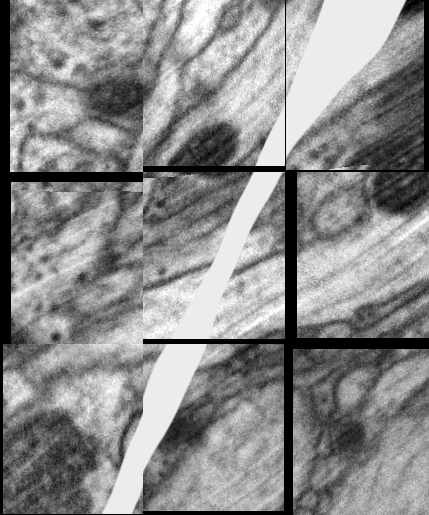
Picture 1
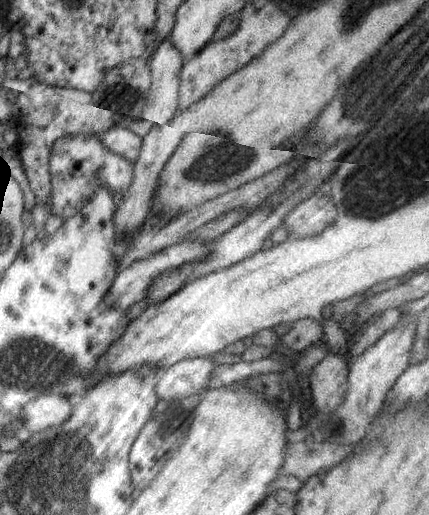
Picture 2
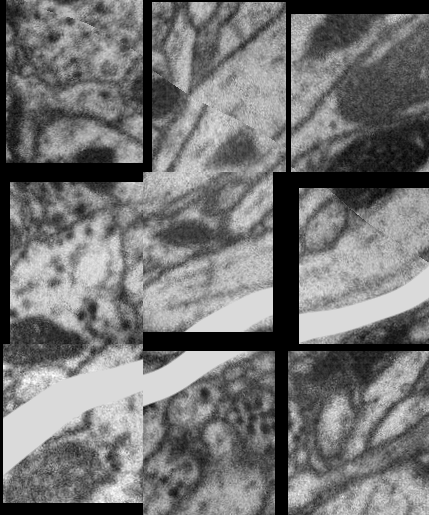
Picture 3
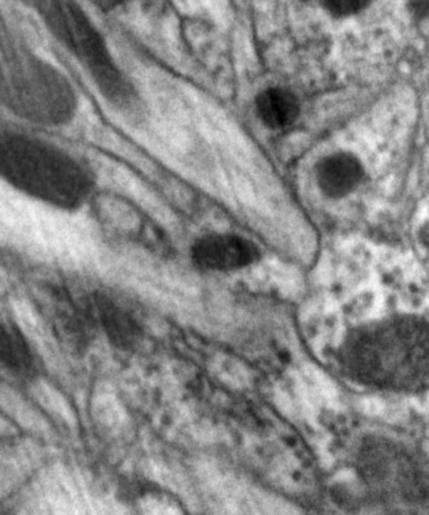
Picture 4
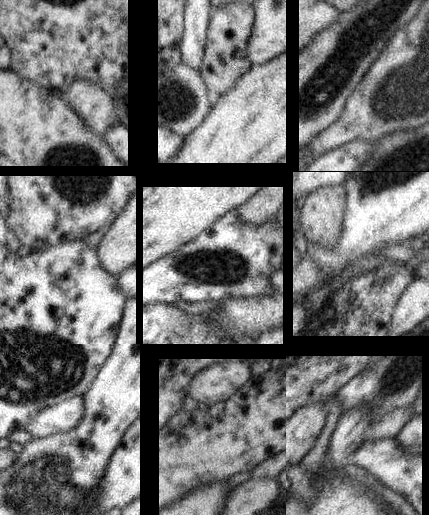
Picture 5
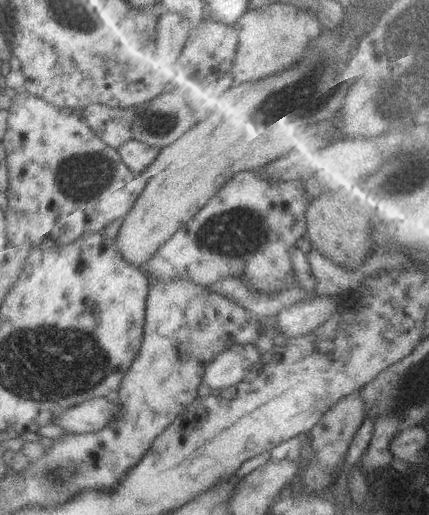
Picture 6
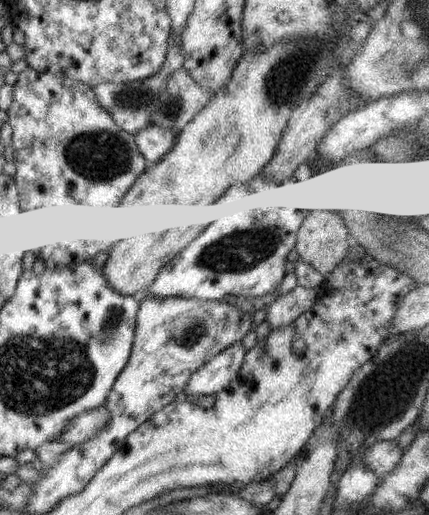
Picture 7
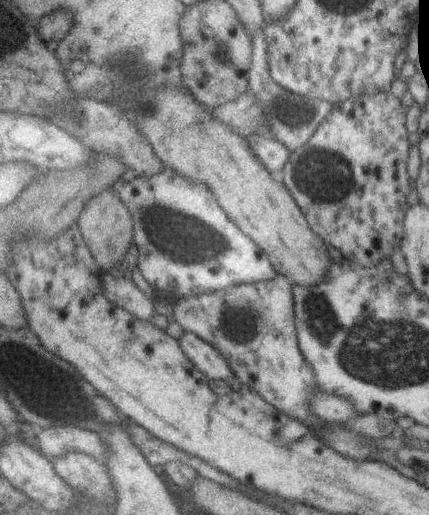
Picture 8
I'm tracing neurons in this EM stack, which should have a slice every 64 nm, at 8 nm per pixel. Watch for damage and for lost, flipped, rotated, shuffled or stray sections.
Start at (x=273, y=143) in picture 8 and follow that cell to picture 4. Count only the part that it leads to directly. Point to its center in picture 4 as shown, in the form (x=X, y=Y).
(x=289, y=146)

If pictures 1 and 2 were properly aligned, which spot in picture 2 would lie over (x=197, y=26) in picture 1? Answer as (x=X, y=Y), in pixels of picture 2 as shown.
(x=192, y=28)

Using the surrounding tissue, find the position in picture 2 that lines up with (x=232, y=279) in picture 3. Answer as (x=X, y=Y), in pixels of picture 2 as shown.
(x=251, y=299)

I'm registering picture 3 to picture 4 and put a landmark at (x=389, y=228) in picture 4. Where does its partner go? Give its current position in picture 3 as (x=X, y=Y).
(x=50, y=230)

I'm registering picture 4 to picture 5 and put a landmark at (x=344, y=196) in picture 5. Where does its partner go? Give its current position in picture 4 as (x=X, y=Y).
(x=92, y=205)

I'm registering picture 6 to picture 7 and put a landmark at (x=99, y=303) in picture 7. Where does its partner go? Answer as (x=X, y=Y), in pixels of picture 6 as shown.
(x=107, y=283)

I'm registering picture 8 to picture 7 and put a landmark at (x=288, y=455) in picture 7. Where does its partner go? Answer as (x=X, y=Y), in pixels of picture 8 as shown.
(x=144, y=426)

